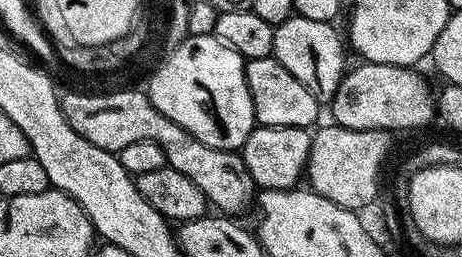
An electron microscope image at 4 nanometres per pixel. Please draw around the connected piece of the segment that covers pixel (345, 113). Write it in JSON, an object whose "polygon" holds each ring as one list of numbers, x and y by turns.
{"polygon":[[363,62,356,70,348,69,343,82,337,88,335,97,329,103,334,125,343,126,347,130,419,130,437,118,437,94,431,86,418,74,418,69,393,64,377,64]]}

